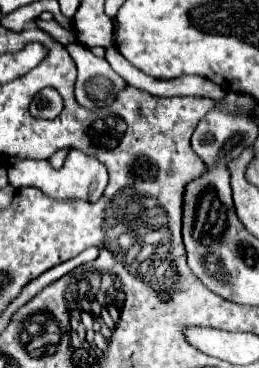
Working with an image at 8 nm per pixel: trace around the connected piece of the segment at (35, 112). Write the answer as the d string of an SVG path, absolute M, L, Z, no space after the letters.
M42 88L30 102L30 114L34 118L56 118L62 112L62 96L54 88Z

